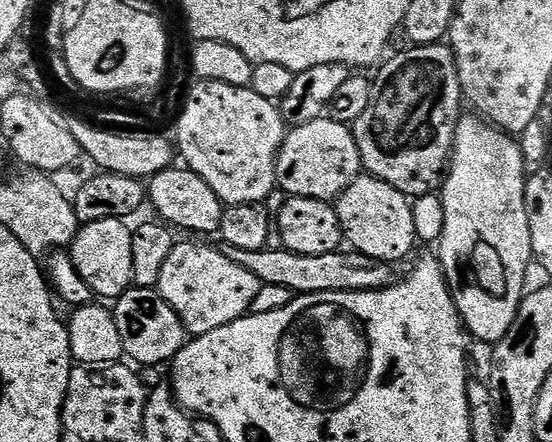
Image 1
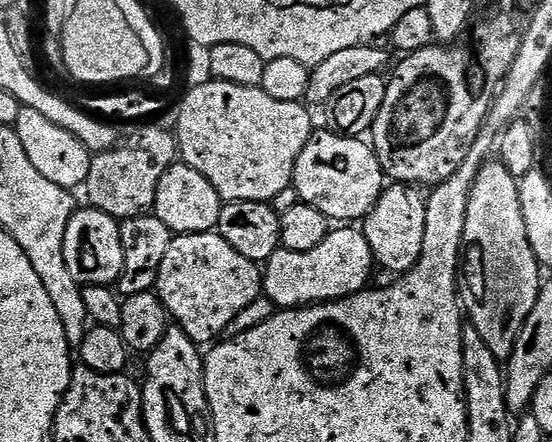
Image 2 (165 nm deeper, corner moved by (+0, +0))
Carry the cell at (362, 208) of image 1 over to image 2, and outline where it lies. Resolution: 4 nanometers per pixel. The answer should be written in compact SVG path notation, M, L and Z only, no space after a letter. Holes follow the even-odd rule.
M393 183L385 187L384 193L362 221L366 242L370 242L372 259L392 274L403 274L411 270L422 254L422 242L426 238L426 196L419 187Z

